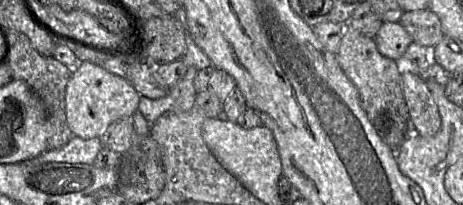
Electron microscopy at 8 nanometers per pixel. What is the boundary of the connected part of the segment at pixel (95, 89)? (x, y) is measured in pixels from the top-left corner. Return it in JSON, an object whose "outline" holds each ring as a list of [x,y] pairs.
{"outline":[[[79,62],[65,90],[65,113],[73,136],[82,139],[98,138],[114,121],[131,118],[138,111],[141,95],[122,77],[112,74],[91,62]]]}

